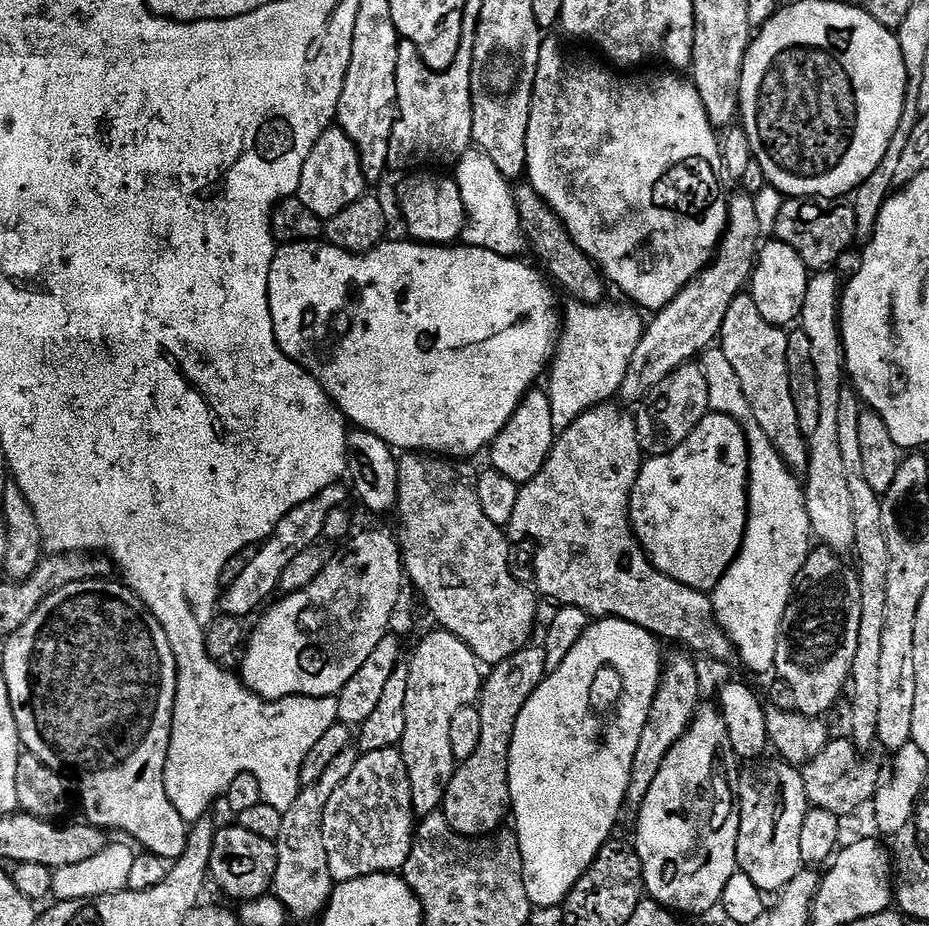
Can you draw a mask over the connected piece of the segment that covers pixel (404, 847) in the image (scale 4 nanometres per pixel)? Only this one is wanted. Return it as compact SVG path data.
M399 747L363 753L354 770L350 770L346 782L342 782L342 786L338 786L334 794L330 794L330 802L326 802L322 818L322 842L326 846L326 857L329 859L333 881L336 884L345 884L354 878L366 878L379 872L399 873L410 858L413 835L414 813L410 778Z

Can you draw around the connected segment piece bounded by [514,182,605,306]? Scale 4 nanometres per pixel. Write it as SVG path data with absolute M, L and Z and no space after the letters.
M527 182L521 184L520 189L519 187L515 189L514 195L518 218L520 219L520 231L524 234L527 247L536 251L537 258L541 260L539 263L543 265L547 275L557 285L560 283L570 295L577 296L580 302L585 305L599 305L603 301L600 299L604 296L605 284L600 269L578 247L574 238L570 238L570 234L564 229L564 223L560 221L558 214L554 214L552 207L537 194L532 185Z

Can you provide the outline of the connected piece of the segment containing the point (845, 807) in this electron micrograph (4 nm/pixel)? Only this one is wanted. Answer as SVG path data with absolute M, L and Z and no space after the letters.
M829 739L828 744L809 764L800 768L802 786L806 786L806 798L811 807L818 810L830 810L830 814L847 818L852 816L864 803L875 797L881 783L880 772L868 760L860 760L861 753L851 739Z

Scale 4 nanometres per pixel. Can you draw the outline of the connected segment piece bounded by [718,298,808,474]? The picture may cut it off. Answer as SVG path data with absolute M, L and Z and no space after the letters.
M738 298L730 306L726 314L726 322L720 331L718 347L724 352L724 360L734 366L734 374L738 374L738 382L742 386L742 394L748 403L748 412L751 419L770 438L774 450L778 450L780 457L788 463L788 467L797 474L804 474L808 471L808 440L802 434L798 426L800 407L796 405L794 390L792 389L792 365L788 351L788 335L779 324L770 324L766 317L760 312L760 308L750 298Z

